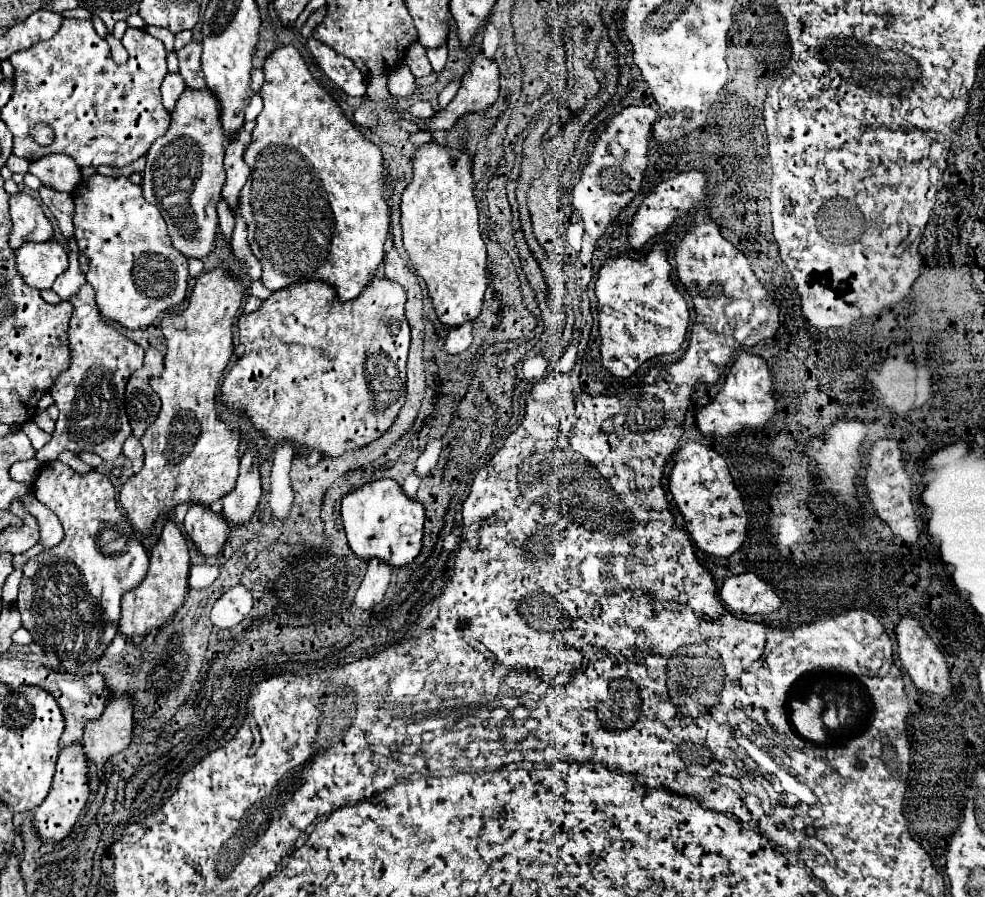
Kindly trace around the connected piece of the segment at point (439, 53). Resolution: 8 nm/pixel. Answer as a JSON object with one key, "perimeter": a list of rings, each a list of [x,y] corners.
{"perimeter":[[[439,47],[439,49],[427,49],[427,57],[433,65],[433,71],[439,73],[443,67],[445,67],[445,61],[447,61],[447,47]]]}

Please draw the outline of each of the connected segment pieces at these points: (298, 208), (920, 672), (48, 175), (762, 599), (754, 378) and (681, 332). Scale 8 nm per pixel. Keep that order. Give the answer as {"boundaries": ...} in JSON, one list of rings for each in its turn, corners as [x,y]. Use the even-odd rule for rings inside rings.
{"boundaries":[[[[291,45],[287,47],[279,47],[277,51],[273,51],[267,61],[265,61],[265,83],[259,91],[261,99],[263,99],[263,111],[261,115],[257,117],[257,125],[251,133],[251,145],[247,147],[247,151],[243,153],[243,159],[245,163],[253,169],[251,175],[249,175],[249,181],[247,185],[243,187],[241,191],[241,217],[243,221],[247,223],[247,233],[249,233],[249,245],[253,249],[253,255],[259,259],[261,267],[263,267],[263,277],[261,277],[261,283],[269,289],[269,291],[279,291],[279,289],[285,289],[287,285],[291,283],[297,283],[297,281],[323,281],[323,283],[329,283],[339,301],[351,301],[355,297],[361,295],[361,291],[367,287],[367,283],[371,281],[371,277],[375,275],[377,267],[381,265],[383,257],[385,257],[385,241],[387,237],[391,235],[389,233],[389,223],[391,223],[391,207],[387,205],[385,201],[385,179],[389,177],[389,171],[385,167],[385,159],[379,151],[379,147],[371,141],[367,141],[363,137],[361,131],[357,131],[347,119],[345,115],[341,113],[341,109],[337,107],[337,103],[333,101],[333,97],[313,79],[313,75],[309,73],[303,57],[299,55],[299,51]]],[[[901,617],[899,625],[895,627],[895,635],[899,641],[899,659],[905,665],[909,677],[913,679],[915,687],[925,691],[925,693],[935,693],[941,697],[947,697],[951,693],[951,683],[949,683],[949,669],[945,663],[943,653],[937,649],[937,645],[929,639],[929,635],[923,631],[919,621],[913,617]]],[[[47,155],[29,165],[29,173],[37,175],[43,185],[61,191],[73,193],[81,183],[81,169],[67,155]]],[[[743,573],[725,579],[721,587],[721,599],[727,607],[731,607],[731,611],[743,613],[771,613],[781,607],[781,599],[755,573]]],[[[741,351],[717,397],[697,411],[697,425],[703,433],[711,433],[715,437],[735,437],[741,429],[763,427],[773,415],[775,399],[771,397],[771,375],[767,363],[759,355]]],[[[653,247],[647,257],[619,255],[609,257],[599,271],[597,311],[601,333],[601,363],[617,378],[629,378],[645,361],[659,355],[673,355],[681,349],[687,325],[689,309],[683,295],[669,279],[671,265],[667,263],[665,247]]]]}

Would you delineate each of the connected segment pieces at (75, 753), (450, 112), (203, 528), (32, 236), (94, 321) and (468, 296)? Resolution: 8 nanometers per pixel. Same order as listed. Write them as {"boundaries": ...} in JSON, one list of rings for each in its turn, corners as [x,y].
{"boundaries":[[[[75,743],[75,745],[67,747],[65,751],[61,751],[61,755],[57,759],[57,773],[53,777],[51,791],[33,815],[33,827],[37,829],[37,835],[41,837],[41,841],[45,841],[47,845],[55,845],[73,833],[75,821],[79,819],[79,815],[89,799],[89,785],[87,783],[89,783],[89,773],[87,773],[83,747],[79,743]]],[[[477,53],[475,59],[473,59],[473,65],[469,69],[469,73],[461,81],[461,87],[459,87],[455,99],[441,113],[437,113],[437,117],[433,117],[433,119],[413,119],[411,115],[407,115],[407,119],[415,121],[415,123],[425,123],[429,127],[429,131],[435,131],[435,129],[447,129],[449,131],[449,129],[455,127],[455,123],[463,115],[487,111],[495,103],[497,97],[499,97],[499,67],[497,67],[495,61],[487,59],[483,53]]],[[[191,505],[183,527],[203,557],[219,555],[229,537],[227,521],[205,505]]],[[[17,193],[9,201],[9,213],[13,219],[11,245],[21,247],[27,241],[51,241],[53,227],[49,219],[43,215],[43,209],[37,199]]],[[[83,285],[73,297],[73,317],[69,327],[71,367],[59,375],[51,387],[55,405],[59,407],[59,419],[51,441],[37,451],[39,463],[55,461],[65,449],[83,453],[95,453],[105,461],[113,461],[121,455],[125,439],[131,435],[129,419],[125,417],[125,383],[133,371],[143,365],[143,347],[121,335],[115,327],[101,321],[95,293],[91,285]]],[[[427,143],[417,149],[411,163],[413,181],[401,197],[403,243],[415,273],[427,283],[435,313],[441,313],[443,325],[459,327],[481,313],[487,289],[485,243],[477,223],[471,157],[465,151]]]]}

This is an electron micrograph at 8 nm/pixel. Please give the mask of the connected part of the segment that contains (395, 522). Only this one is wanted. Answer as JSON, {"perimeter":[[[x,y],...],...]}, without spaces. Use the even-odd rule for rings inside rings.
{"perimeter":[[[381,479],[345,495],[341,515],[349,547],[363,561],[379,559],[391,567],[405,567],[423,547],[425,509],[419,501],[411,501],[393,479]]]}

